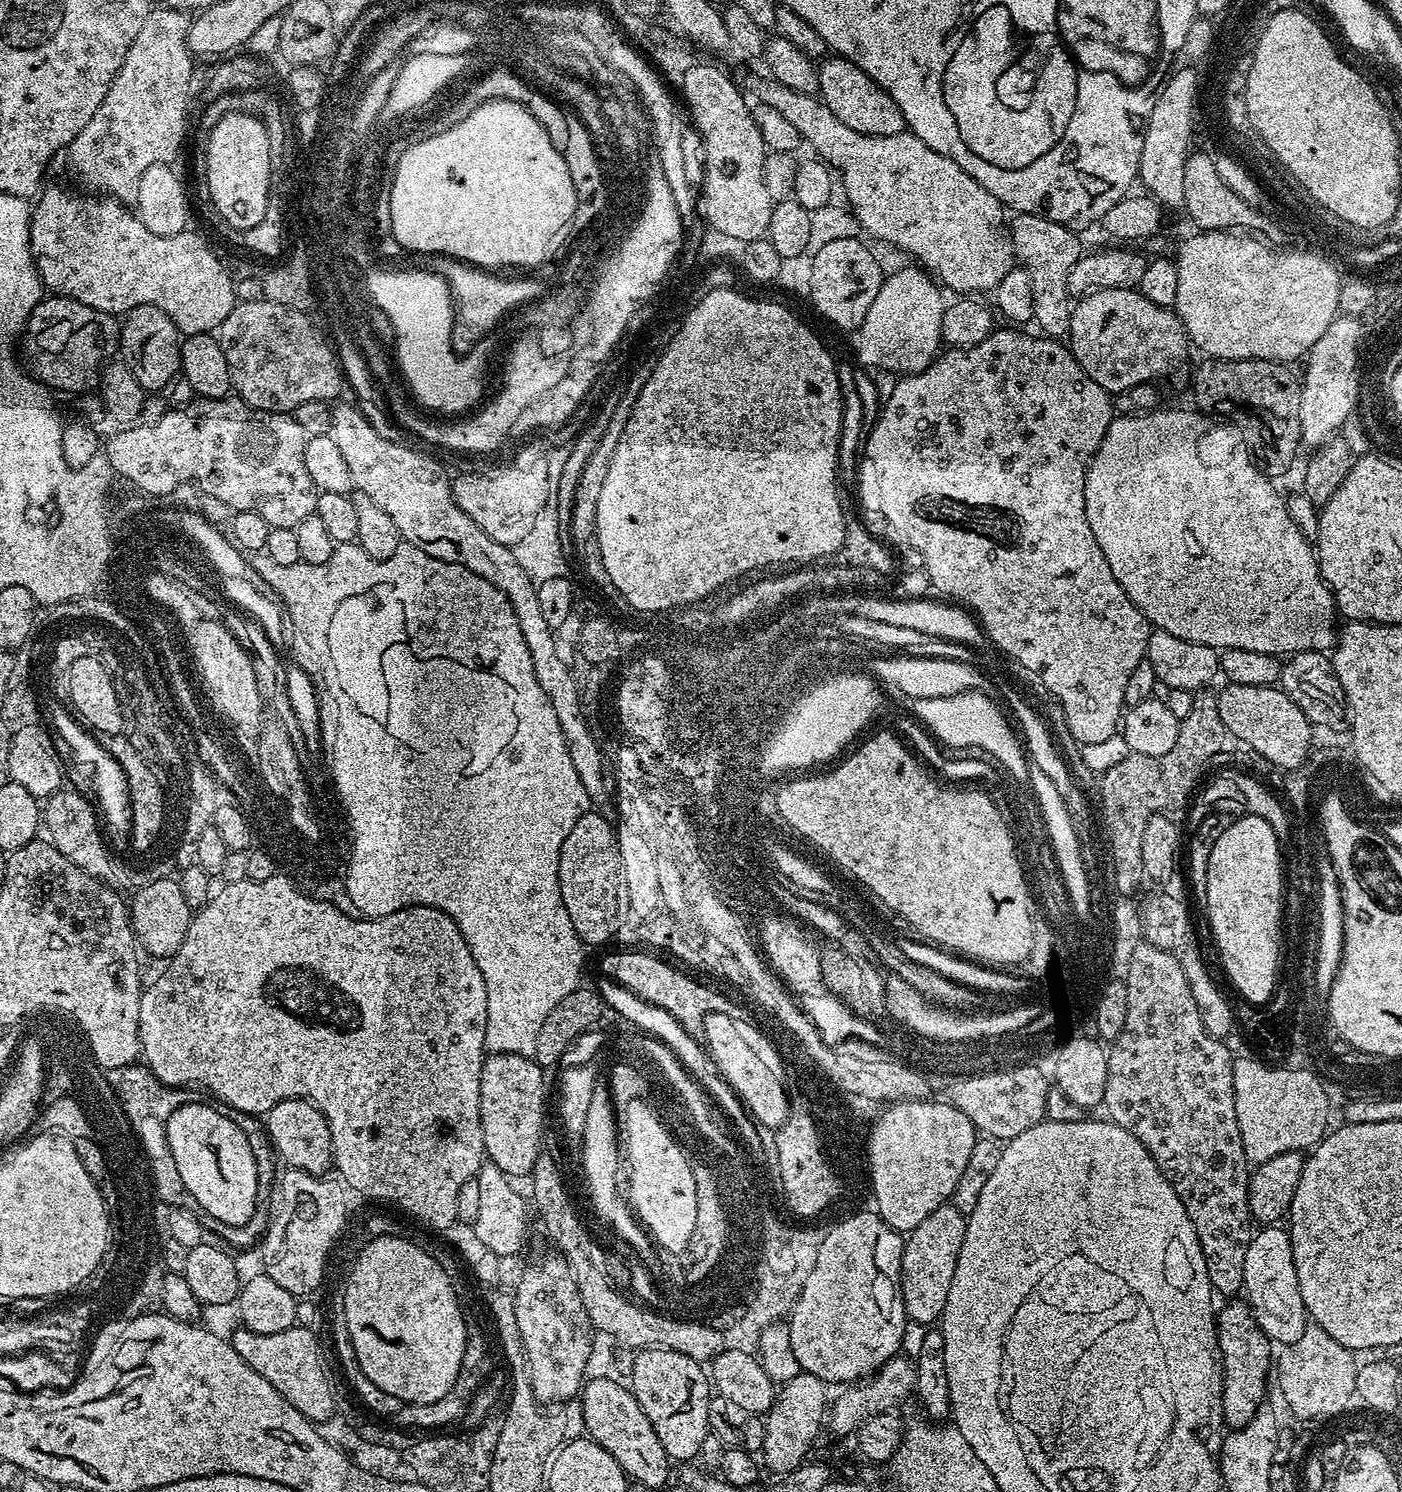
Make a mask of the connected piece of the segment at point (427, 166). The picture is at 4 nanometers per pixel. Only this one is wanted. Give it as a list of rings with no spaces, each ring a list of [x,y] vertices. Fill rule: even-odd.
[[[487,100],[473,108],[466,116],[449,123],[437,136],[428,136],[425,140],[409,143],[405,153],[396,164],[393,175],[390,204],[394,206],[396,215],[396,232],[402,236],[402,245],[409,252],[435,252],[442,256],[451,256],[454,260],[463,260],[465,264],[475,264],[485,270],[512,270],[508,268],[532,268],[544,260],[552,239],[567,226],[573,223],[577,215],[577,203],[574,198],[574,185],[570,182],[570,174],[566,170],[564,153],[546,138],[546,130],[538,126],[534,114],[526,110],[518,102],[509,100]]]

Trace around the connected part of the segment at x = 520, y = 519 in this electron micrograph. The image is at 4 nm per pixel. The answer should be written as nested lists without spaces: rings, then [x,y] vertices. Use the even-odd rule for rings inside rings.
[[[524,448],[509,464],[492,468],[489,472],[464,472],[452,480],[454,502],[494,538],[514,546],[530,534],[530,526],[538,518],[542,506],[550,500],[550,476],[548,480],[548,460],[540,448]]]

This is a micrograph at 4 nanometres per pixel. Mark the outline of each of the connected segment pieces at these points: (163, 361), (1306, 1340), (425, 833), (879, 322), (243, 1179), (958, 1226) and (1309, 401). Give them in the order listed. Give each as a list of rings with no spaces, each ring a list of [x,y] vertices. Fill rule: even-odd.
[[[153,304],[134,308],[123,317],[118,352],[121,357],[124,355],[123,363],[131,369],[146,393],[159,393],[180,372],[181,339],[176,323]]]
[[[1313,1324],[1306,1326],[1299,1340],[1285,1345],[1279,1351],[1276,1371],[1281,1375],[1284,1390],[1290,1398],[1289,1411],[1295,1417],[1299,1418],[1303,1414],[1331,1413],[1346,1406],[1354,1384],[1354,1368],[1352,1360],[1348,1358],[1351,1352],[1351,1349],[1335,1342],[1330,1334]],[[1311,1378],[1318,1378],[1318,1382]]]
[[[401,543],[394,554],[385,560],[372,560],[366,550],[362,550],[359,544],[337,544],[334,554],[330,554],[330,562],[321,564],[298,563],[294,566],[274,566],[274,561],[270,566],[257,566],[258,574],[262,576],[266,583],[277,593],[283,607],[286,609],[287,619],[291,627],[304,628],[304,636],[308,636],[308,644],[320,652],[320,660],[324,660],[324,676],[328,676],[328,688],[332,688],[332,696],[336,696],[336,701],[332,704],[340,704],[340,730],[339,739],[336,740],[335,748],[335,770],[336,780],[339,781],[340,793],[343,793],[344,804],[347,804],[348,812],[351,813],[352,825],[355,825],[356,853],[352,860],[352,877],[350,877],[350,887],[352,888],[353,898],[357,905],[365,906],[368,904],[367,915],[372,918],[379,918],[386,914],[394,914],[403,908],[413,908],[421,904],[442,910],[458,926],[462,938],[466,938],[466,946],[470,946],[470,954],[474,962],[478,962],[478,970],[482,970],[482,982],[486,982],[486,1010],[488,1011],[488,1021],[486,1022],[486,1038],[484,1039],[485,1049],[489,1053],[498,1054],[518,1054],[519,1056],[531,1056],[534,1054],[534,1045],[538,1038],[538,1029],[542,1027],[542,1022],[546,1022],[546,1014],[566,998],[575,988],[581,987],[580,971],[584,968],[584,952],[586,945],[580,941],[578,934],[574,930],[574,922],[570,922],[570,914],[566,914],[566,906],[562,902],[562,894],[558,886],[558,862],[562,854],[562,842],[566,842],[566,834],[570,834],[578,818],[582,818],[590,810],[590,801],[586,794],[582,780],[578,778],[578,770],[574,770],[574,762],[570,762],[570,750],[566,746],[566,738],[562,732],[562,726],[558,722],[558,714],[555,713],[554,706],[551,705],[550,698],[545,694],[542,686],[539,685],[538,678],[534,670],[534,662],[531,661],[530,650],[526,646],[526,638],[522,636],[522,626],[516,620],[514,610],[510,606],[508,596],[498,590],[486,580],[480,578],[470,570],[466,570],[457,564],[442,562],[438,558],[430,558],[426,550],[418,550],[413,544]]]
[[[912,264],[901,268],[885,277],[873,305],[857,329],[856,354],[863,367],[911,374],[928,368],[939,355],[946,300],[942,298],[939,285],[923,269]]]
[[[182,1104],[168,1115],[165,1134],[170,1154],[186,1190],[194,1194],[197,1209],[218,1222],[242,1226],[256,1209],[256,1152],[249,1136],[223,1117],[219,1107],[210,1105]]]
[[[951,1202],[938,1206],[934,1214],[922,1218],[913,1232],[907,1233],[900,1267],[900,1293],[904,1299],[904,1309],[909,1321],[925,1326],[935,1325],[944,1313],[946,1298],[950,1294],[950,1281],[954,1279],[954,1266],[958,1266],[958,1254],[962,1250],[962,1238],[966,1238],[968,1221],[965,1213],[960,1212]]]
[[[1350,314],[1337,315],[1336,319],[1330,322],[1322,338],[1318,339],[1313,346],[1314,354],[1306,355],[1306,365],[1304,376],[1302,372],[1302,383],[1306,390],[1300,390],[1302,394],[1302,442],[1323,442],[1326,443],[1341,431],[1345,417],[1349,408],[1352,406],[1353,397],[1356,392],[1356,382],[1354,379],[1355,369],[1355,345],[1358,340],[1357,328],[1358,322],[1354,322]]]

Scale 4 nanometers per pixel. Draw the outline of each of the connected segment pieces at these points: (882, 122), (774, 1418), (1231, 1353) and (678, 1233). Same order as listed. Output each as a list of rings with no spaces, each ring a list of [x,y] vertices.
[[[829,55],[819,61],[816,73],[818,74],[818,86],[820,91],[818,98],[842,122],[842,126],[850,126],[858,134],[870,134],[871,136],[885,136],[886,134],[898,134],[905,131],[906,125],[902,118],[902,110],[898,110],[898,102],[882,90],[868,75],[854,62],[850,62],[845,56]]]
[[[799,1372],[794,1378],[784,1382],[776,1393],[776,1400],[764,1418],[763,1446],[760,1460],[768,1471],[783,1475],[792,1472],[805,1460],[818,1432],[823,1429],[827,1409],[827,1385],[809,1372]]]
[[[1236,1298],[1225,1304],[1228,1305],[1224,1309],[1219,1309],[1216,1318],[1218,1346],[1224,1367],[1222,1410],[1225,1425],[1235,1430],[1246,1426],[1246,1422],[1250,1422],[1256,1416],[1256,1411],[1265,1407],[1270,1387],[1270,1373],[1274,1368],[1274,1348],[1243,1299]]]
[[[631,1100],[623,1105],[622,1152],[626,1157],[626,1196],[631,1211],[663,1251],[665,1248],[671,1254],[679,1253],[690,1240],[698,1213],[694,1176],[688,1166],[687,1154],[680,1147],[679,1141],[669,1131],[660,1113],[644,1100]]]

